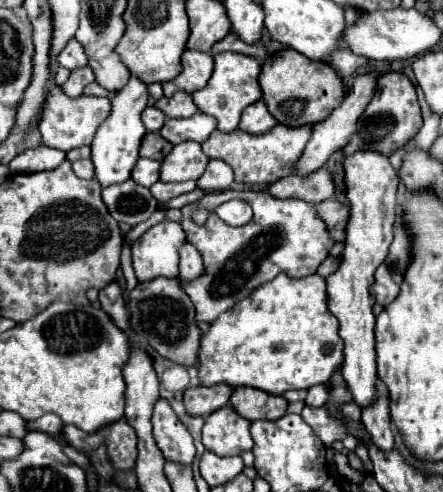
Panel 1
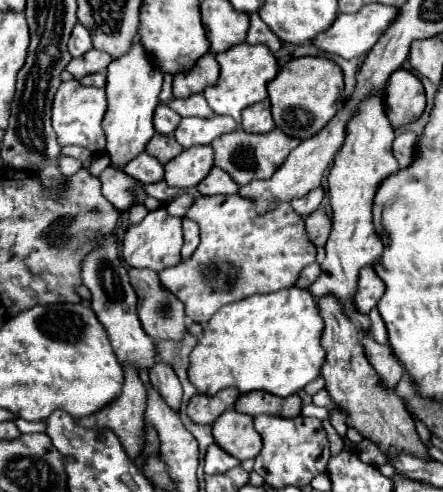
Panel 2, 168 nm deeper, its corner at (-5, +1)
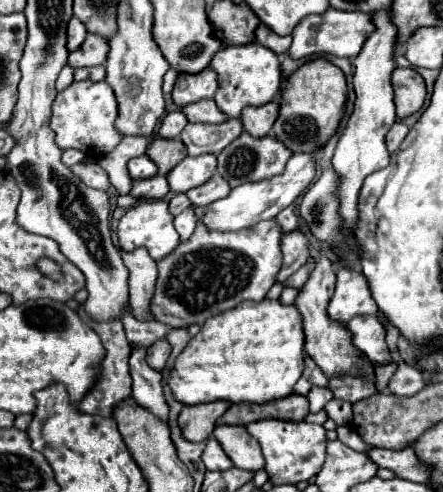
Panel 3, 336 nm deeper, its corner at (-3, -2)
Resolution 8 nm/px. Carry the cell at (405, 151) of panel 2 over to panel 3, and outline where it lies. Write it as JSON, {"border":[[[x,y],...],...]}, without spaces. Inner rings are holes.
{"border":[[[396,121],[396,123],[392,125],[392,129],[390,129],[390,133],[386,135],[388,151],[390,151],[390,153],[394,153],[394,151],[398,149],[398,145],[404,141],[404,137],[406,137],[406,135],[408,135],[408,127],[406,127],[404,123]]]}

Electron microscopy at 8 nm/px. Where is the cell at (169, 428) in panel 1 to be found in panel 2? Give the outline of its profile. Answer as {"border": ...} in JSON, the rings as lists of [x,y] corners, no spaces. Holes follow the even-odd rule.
{"border":[[[156,358],[156,364],[150,368],[150,384],[154,384],[160,390],[160,394],[164,394],[164,398],[168,398],[168,402],[172,402],[174,410],[180,408],[182,386],[170,364]]]}

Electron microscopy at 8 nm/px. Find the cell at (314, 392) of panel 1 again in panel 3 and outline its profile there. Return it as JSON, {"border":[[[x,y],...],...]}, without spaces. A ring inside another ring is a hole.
{"border":[[[312,387],[308,393],[308,401],[310,401],[310,411],[320,411],[330,399],[334,399],[332,391],[328,387]]]}

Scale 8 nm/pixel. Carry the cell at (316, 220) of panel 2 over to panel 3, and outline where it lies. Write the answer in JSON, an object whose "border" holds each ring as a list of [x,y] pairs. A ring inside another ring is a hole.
{"border":[[[296,229],[294,233],[286,233],[282,237],[282,253],[284,253],[284,265],[278,273],[278,281],[286,281],[288,277],[292,277],[310,259],[308,237],[300,229]]]}

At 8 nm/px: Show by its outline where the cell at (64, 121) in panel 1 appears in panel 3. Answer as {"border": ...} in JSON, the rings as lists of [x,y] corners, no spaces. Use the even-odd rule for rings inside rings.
{"border":[[[74,81],[70,87],[60,91],[52,103],[50,127],[56,133],[56,145],[64,149],[78,149],[86,157],[108,155],[120,141],[120,133],[114,129],[118,105],[112,89],[100,81]]]}

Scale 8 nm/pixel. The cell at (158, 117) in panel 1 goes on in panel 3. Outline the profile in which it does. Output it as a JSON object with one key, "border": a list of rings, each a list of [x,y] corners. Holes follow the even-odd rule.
{"border":[[[174,111],[174,113],[168,113],[162,123],[160,123],[160,131],[158,135],[160,137],[166,137],[166,139],[176,139],[180,135],[180,131],[186,127],[186,117],[182,111]]]}

